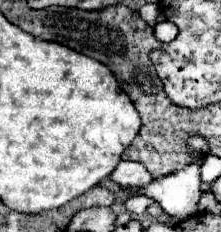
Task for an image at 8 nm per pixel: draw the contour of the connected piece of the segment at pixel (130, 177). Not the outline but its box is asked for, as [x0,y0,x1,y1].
[110,160,152,186]

